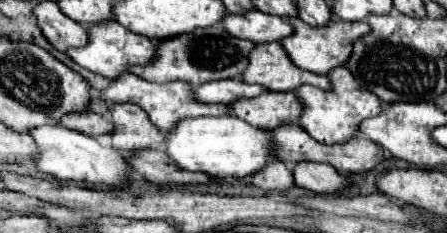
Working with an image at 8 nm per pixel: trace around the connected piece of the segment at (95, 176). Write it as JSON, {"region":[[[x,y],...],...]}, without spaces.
{"region":[[[54,124],[54,126],[38,126],[28,134],[34,138],[38,148],[32,162],[36,162],[34,166],[44,174],[52,174],[60,180],[86,180],[92,184],[108,184],[112,188],[120,188],[120,184],[130,174],[130,166],[126,164],[122,152],[114,148],[104,148],[94,138],[80,134],[76,130]]]}

